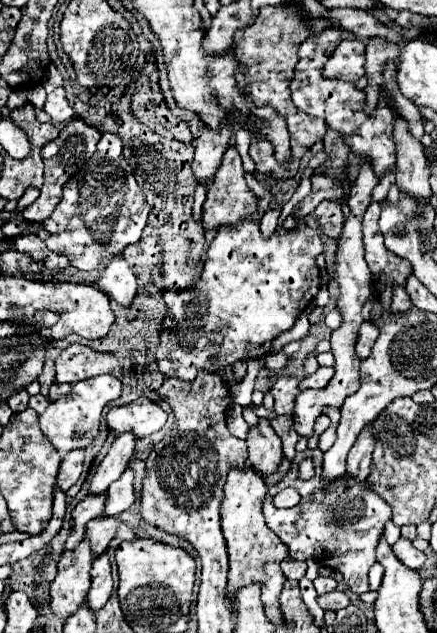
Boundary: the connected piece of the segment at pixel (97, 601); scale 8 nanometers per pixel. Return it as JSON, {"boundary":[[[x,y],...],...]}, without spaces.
{"boundary":[[[102,553],[94,559],[92,565],[92,587],[88,591],[88,607],[92,611],[100,611],[104,603],[112,595],[112,575],[110,575],[110,561],[108,555]]]}

